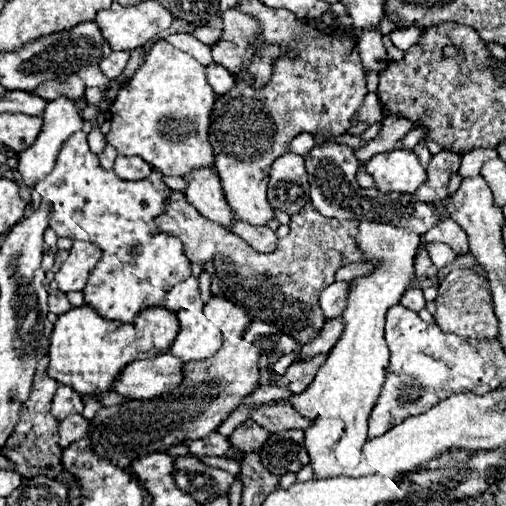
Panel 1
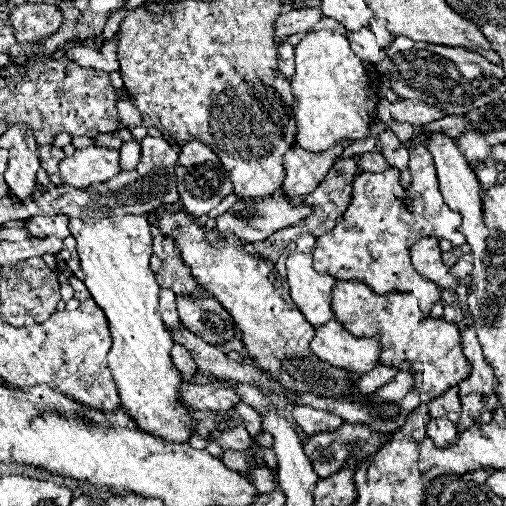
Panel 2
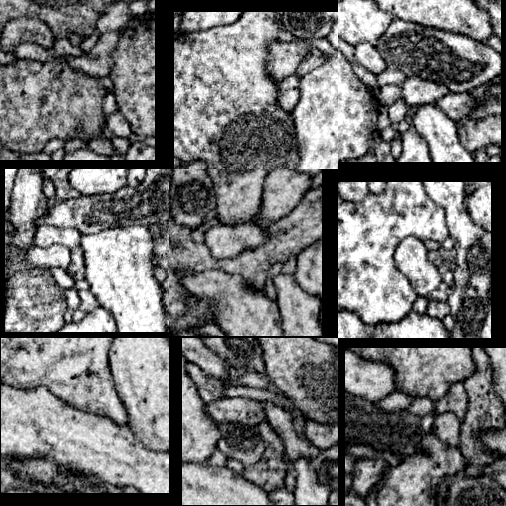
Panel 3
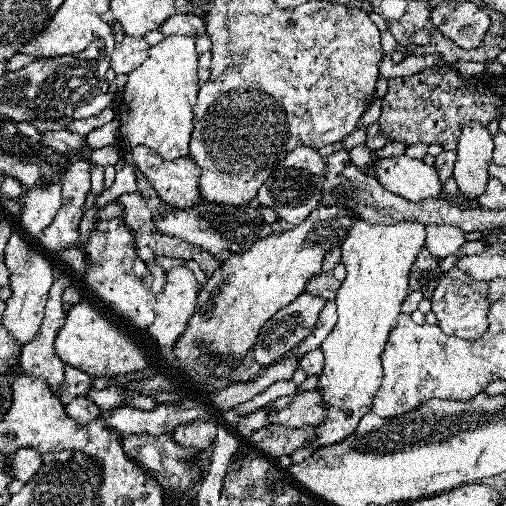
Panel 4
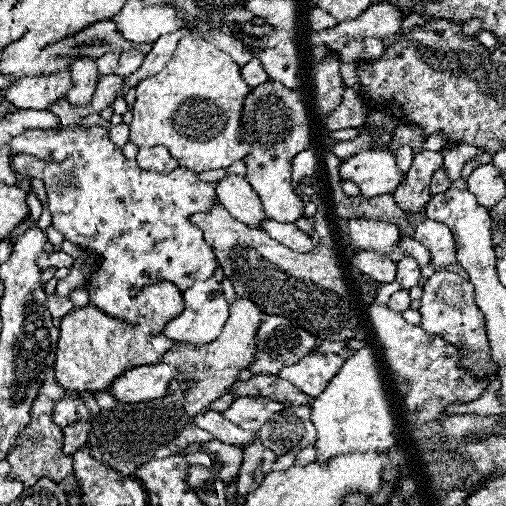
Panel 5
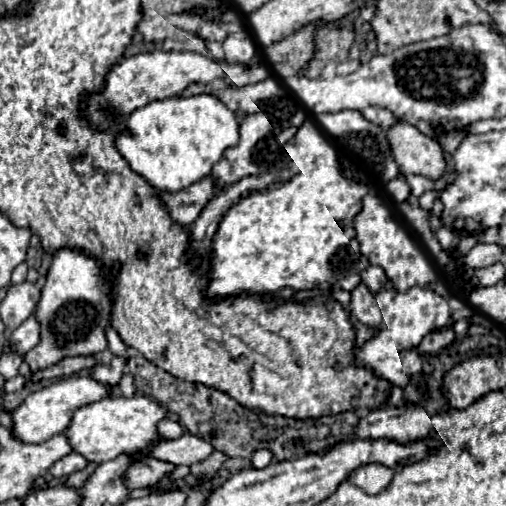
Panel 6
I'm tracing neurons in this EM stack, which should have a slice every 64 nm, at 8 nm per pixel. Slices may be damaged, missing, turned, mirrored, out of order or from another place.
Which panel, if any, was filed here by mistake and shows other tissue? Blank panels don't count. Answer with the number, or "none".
6

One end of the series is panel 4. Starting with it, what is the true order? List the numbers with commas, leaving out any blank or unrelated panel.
4, 2, 3, 1, 5

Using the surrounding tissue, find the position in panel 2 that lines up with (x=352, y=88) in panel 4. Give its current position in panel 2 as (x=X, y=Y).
(x=143, y=80)

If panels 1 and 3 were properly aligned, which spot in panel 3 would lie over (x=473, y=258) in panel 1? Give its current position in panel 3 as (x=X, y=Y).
(x=28, y=260)

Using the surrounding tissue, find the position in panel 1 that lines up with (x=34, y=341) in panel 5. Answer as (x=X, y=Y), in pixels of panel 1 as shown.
(x=30, y=338)

